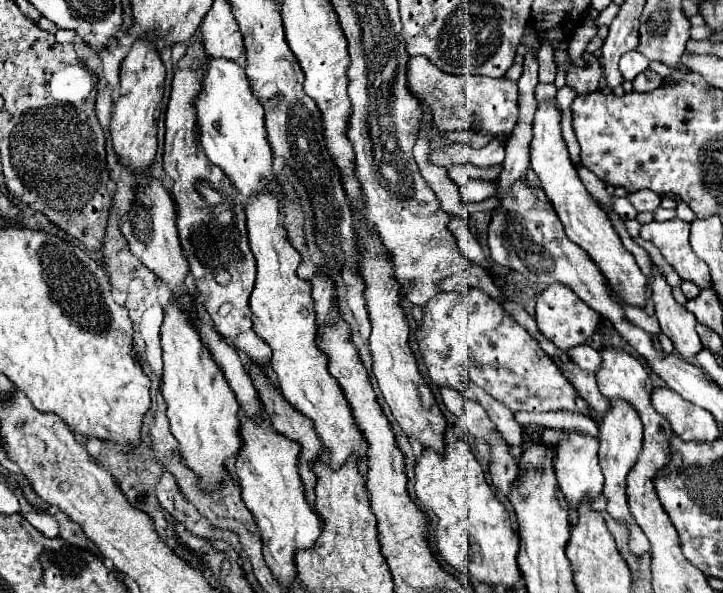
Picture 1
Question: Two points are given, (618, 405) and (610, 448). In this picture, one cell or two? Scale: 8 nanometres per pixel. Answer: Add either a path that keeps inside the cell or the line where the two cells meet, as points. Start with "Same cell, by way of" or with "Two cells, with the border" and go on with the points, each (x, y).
Same cell, by way of (616, 427)

